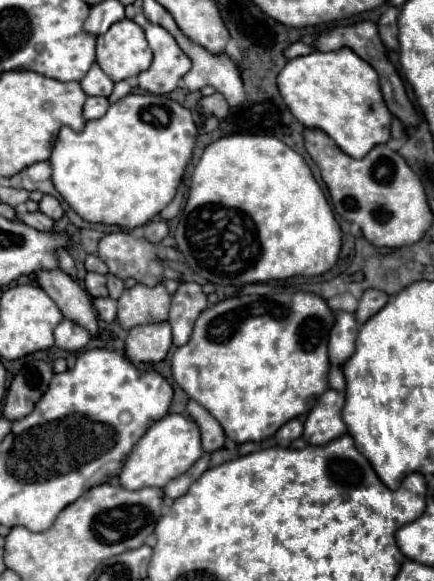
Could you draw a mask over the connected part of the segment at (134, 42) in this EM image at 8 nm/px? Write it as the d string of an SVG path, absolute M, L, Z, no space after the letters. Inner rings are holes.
M125 18L121 22L115 22L105 34L97 36L97 64L109 78L113 78L113 82L127 80L141 74L151 66L151 60L153 60L153 52L145 42L145 34L141 26L135 24L133 20Z

